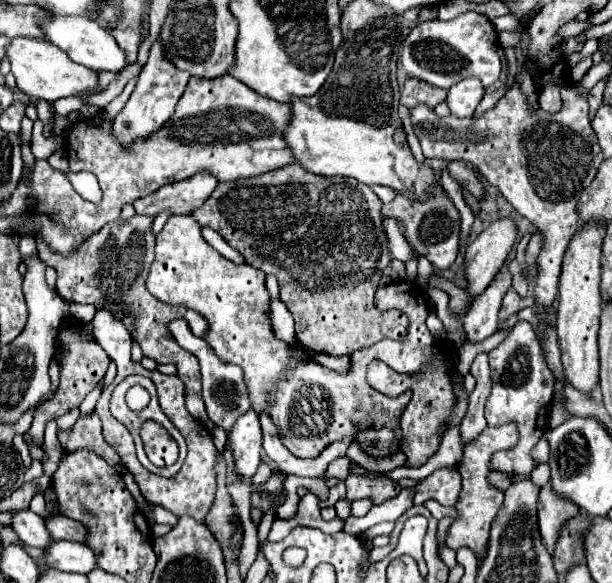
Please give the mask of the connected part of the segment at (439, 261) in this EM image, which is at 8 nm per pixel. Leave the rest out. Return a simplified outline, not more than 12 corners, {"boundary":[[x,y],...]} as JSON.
{"boundary":[[443,188],[425,200],[397,194],[383,214],[405,224],[409,244],[451,268],[461,216]]}

